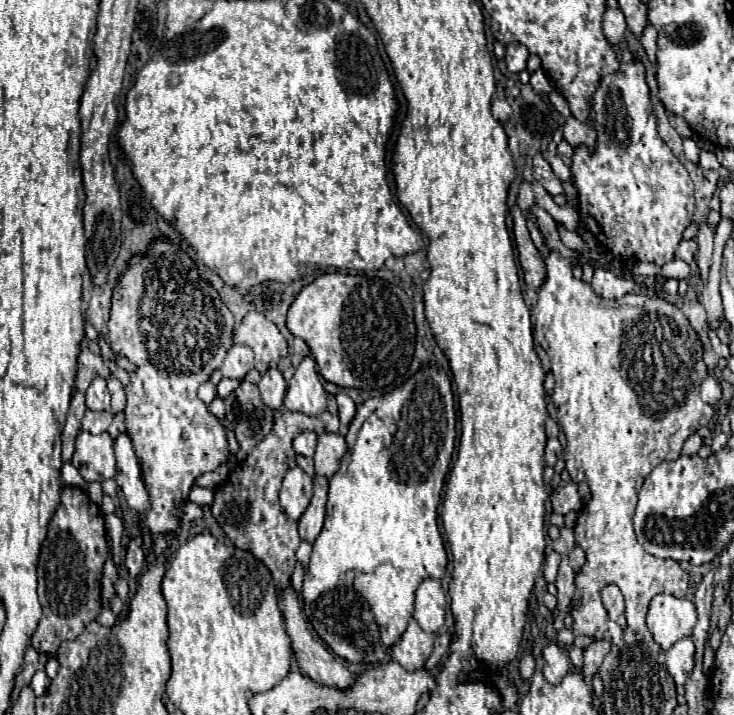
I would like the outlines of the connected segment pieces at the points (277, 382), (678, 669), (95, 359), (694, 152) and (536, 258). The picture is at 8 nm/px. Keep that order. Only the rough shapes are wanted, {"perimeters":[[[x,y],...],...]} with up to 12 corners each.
{"perimeters":[[[277,367],[259,381],[261,399],[269,409],[283,405],[287,383]],[[691,637],[667,651],[667,671],[683,685],[695,667]],[[81,343],[75,389],[85,393],[95,377],[109,379],[113,373],[101,355],[93,355]],[[683,139],[685,157],[699,161],[699,147],[695,139]],[[513,207],[513,235],[527,287],[545,281],[545,263],[529,237],[521,209]]]}

